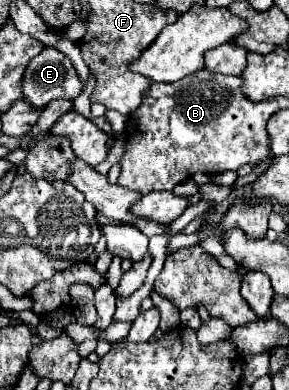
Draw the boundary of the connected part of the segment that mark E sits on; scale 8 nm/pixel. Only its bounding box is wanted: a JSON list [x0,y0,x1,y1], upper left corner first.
[23,47,83,107]

